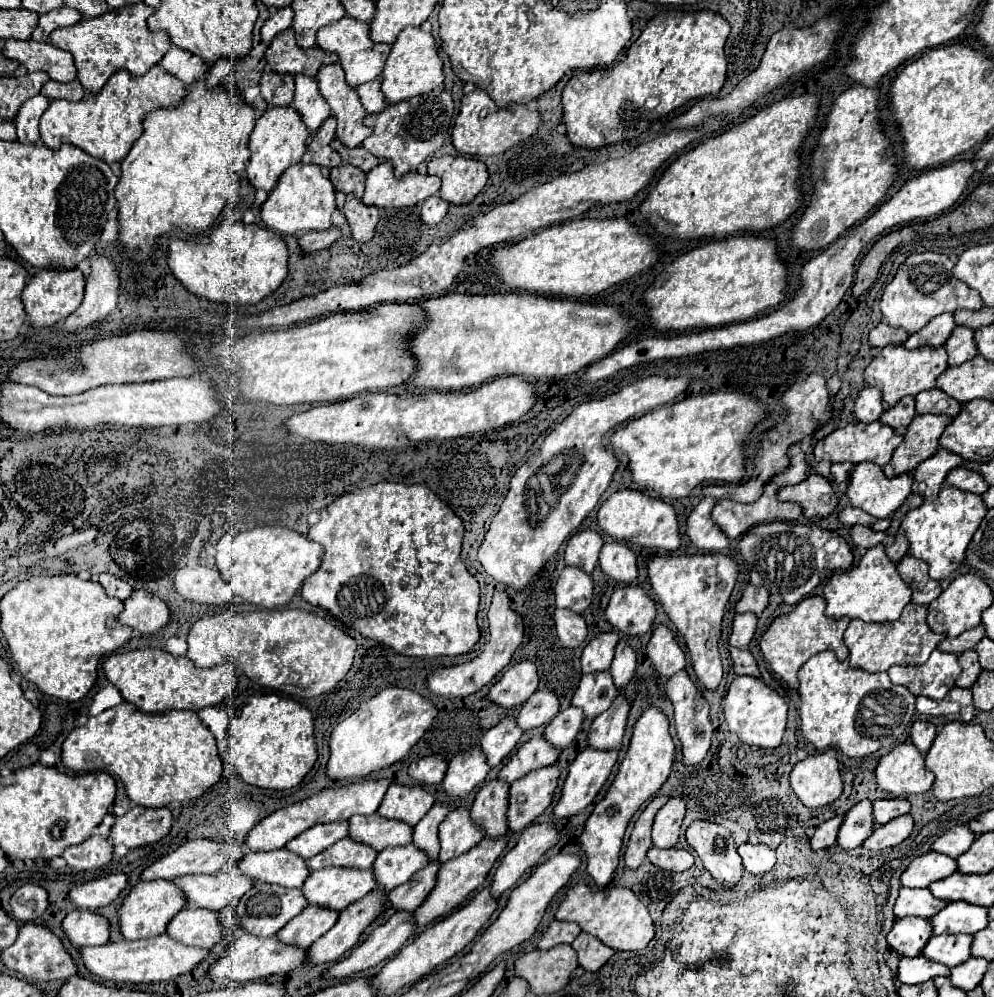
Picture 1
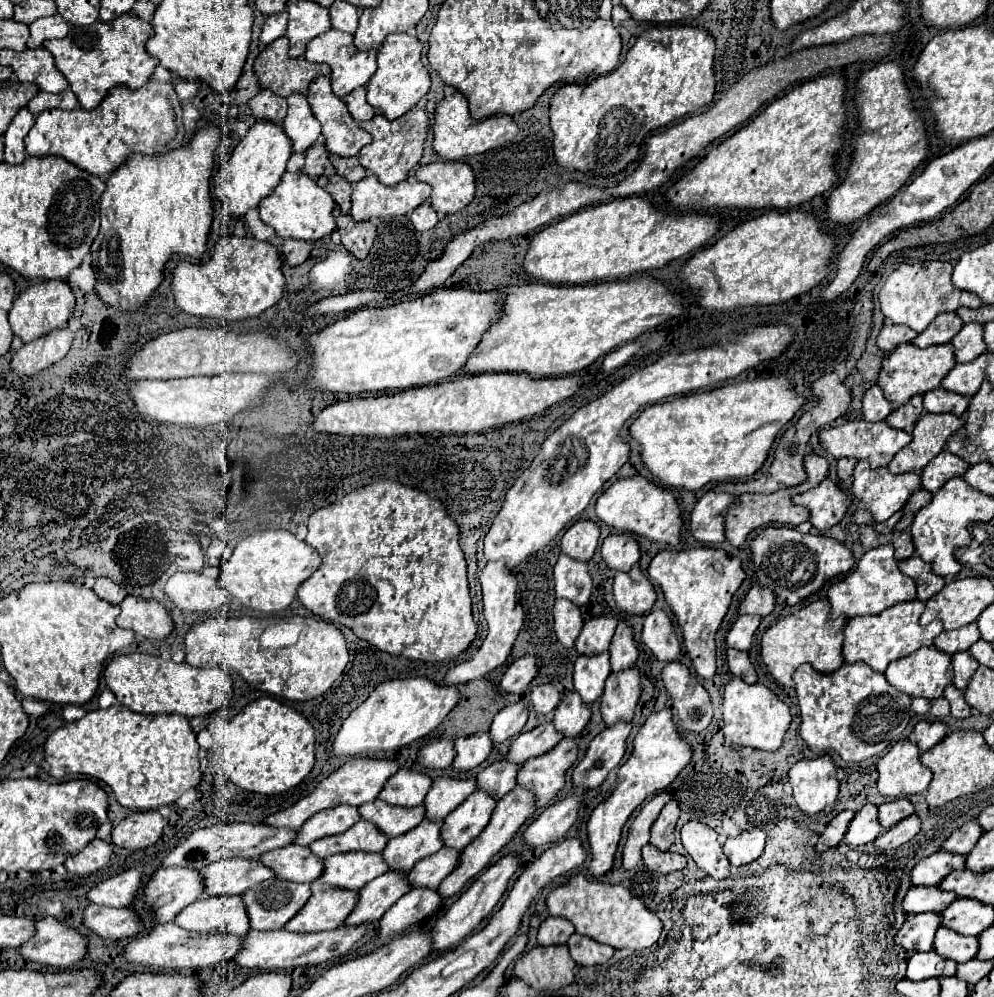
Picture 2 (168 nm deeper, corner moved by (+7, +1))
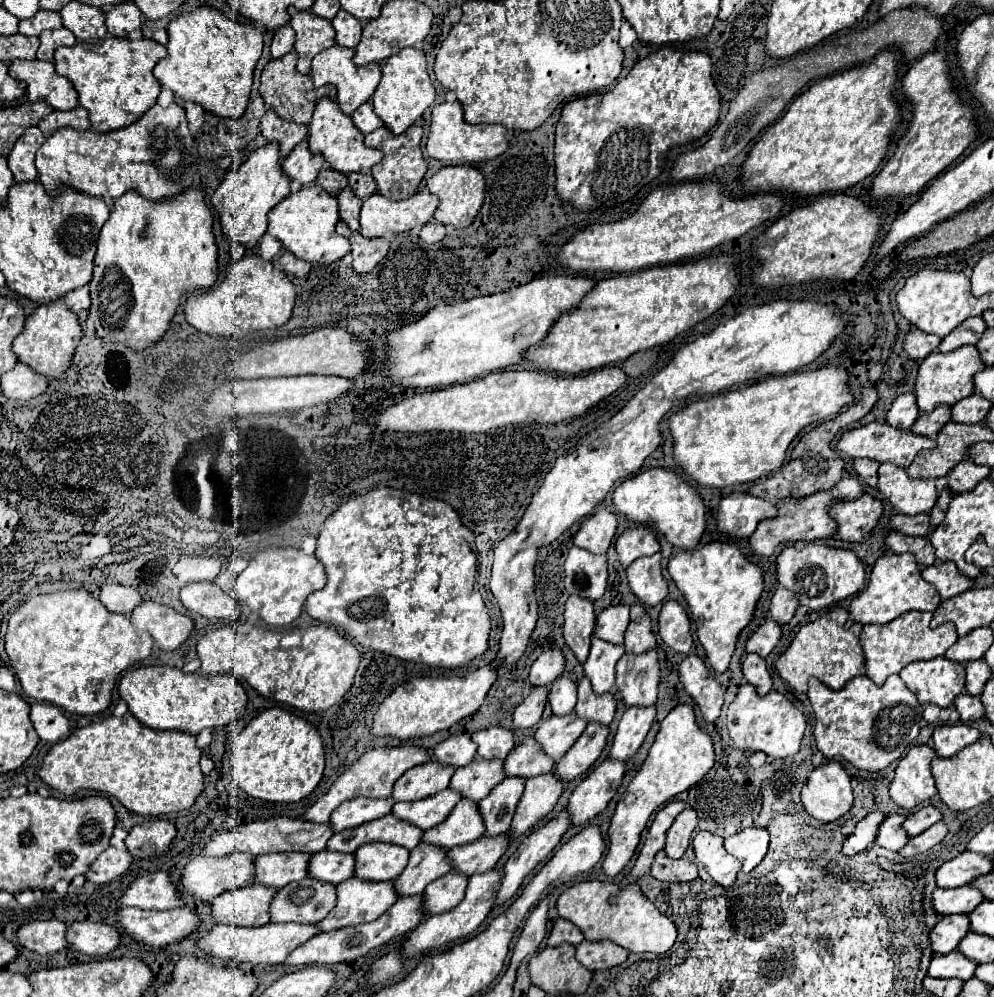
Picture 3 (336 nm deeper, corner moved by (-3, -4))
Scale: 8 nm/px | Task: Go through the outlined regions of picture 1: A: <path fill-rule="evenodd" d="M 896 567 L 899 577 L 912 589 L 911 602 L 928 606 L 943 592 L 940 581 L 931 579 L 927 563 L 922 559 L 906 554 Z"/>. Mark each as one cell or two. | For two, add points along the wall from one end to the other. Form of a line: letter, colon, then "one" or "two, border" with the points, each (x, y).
A: one

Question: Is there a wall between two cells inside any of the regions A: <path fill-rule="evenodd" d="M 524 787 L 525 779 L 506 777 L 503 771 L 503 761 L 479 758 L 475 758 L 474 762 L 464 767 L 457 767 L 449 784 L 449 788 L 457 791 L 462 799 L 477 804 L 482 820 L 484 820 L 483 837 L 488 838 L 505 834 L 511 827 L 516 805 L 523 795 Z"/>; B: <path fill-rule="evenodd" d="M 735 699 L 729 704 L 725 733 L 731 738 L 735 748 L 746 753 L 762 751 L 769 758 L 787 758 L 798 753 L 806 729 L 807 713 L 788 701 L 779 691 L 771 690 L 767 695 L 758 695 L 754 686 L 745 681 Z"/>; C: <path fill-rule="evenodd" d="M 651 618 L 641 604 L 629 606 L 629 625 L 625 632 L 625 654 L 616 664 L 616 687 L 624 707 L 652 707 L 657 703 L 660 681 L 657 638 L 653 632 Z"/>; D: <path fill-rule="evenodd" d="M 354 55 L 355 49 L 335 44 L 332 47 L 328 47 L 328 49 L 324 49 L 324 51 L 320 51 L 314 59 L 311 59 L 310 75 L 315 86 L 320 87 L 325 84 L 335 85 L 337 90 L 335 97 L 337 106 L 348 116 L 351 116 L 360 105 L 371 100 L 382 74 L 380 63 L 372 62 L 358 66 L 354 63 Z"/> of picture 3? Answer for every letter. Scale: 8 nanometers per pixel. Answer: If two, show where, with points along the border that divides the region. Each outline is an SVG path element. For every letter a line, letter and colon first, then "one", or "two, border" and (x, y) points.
A: two, border (506, 777), (491, 790), (477, 804)
B: one
C: two, border (655, 649), (650, 649), (641, 654), (625, 654)
D: one

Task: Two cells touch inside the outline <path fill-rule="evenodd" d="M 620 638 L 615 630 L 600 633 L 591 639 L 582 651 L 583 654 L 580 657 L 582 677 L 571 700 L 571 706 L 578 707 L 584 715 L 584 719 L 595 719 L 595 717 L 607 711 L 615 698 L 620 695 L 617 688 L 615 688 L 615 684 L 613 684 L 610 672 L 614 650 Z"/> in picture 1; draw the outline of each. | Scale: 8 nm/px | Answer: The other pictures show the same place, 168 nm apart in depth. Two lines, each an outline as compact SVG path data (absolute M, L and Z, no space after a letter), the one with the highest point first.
M613 630L600 633L591 639L585 645L580 657L582 674L588 675L588 673L610 670L614 650L620 638L618 633Z
M610 670L582 674L580 683L571 700L572 707L578 707L584 719L595 719L619 696Z

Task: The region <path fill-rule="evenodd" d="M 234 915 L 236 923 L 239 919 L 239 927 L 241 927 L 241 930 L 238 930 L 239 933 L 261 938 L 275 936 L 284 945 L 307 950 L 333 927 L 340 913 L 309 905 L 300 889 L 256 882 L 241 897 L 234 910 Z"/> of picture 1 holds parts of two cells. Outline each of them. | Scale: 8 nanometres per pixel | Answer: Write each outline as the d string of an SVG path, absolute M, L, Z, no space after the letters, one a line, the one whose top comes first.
M256 882L253 887L244 893L237 904L234 915L241 930L239 933L254 935L261 938L273 937L284 927L285 924L292 922L293 918L304 911L308 903L300 889L282 887L269 883Z
M308 904L300 915L285 924L274 936L284 945L307 950L333 927L339 915L337 911Z

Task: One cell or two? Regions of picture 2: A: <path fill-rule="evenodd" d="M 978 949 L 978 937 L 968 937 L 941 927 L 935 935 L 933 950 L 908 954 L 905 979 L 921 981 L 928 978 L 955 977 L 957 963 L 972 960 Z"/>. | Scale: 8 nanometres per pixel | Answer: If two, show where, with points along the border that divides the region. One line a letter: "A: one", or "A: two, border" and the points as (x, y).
A: two, border (933, 950), (949, 957), (956, 963)

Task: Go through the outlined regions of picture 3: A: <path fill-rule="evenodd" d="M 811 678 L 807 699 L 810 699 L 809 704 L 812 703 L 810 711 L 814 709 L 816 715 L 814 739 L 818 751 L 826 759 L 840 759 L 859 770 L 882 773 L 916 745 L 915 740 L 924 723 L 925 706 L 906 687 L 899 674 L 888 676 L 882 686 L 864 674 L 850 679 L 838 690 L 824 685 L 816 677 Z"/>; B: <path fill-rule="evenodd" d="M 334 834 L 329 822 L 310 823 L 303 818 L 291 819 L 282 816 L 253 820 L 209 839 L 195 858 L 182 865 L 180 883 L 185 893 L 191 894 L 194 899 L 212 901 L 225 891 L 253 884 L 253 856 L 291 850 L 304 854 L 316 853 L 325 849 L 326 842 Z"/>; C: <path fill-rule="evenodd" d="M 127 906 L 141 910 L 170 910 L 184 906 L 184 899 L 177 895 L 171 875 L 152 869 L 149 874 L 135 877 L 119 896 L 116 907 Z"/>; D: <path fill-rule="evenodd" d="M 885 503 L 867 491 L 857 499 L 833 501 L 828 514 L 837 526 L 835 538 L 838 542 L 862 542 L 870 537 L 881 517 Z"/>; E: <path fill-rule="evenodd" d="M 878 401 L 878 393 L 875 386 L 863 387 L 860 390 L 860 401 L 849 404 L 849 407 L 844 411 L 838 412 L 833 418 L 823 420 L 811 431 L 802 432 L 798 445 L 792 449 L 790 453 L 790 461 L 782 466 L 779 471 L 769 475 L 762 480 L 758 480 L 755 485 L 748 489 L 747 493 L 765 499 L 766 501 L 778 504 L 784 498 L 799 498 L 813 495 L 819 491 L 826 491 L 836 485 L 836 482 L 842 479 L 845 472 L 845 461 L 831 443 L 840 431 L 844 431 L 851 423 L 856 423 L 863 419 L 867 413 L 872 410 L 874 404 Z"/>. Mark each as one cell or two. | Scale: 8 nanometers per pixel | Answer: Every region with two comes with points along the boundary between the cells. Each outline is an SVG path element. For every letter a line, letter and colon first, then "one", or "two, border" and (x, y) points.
A: one
B: two, border (198, 855), (202, 857), (223, 857), (236, 851), (253, 855)
C: one
D: one
E: one

